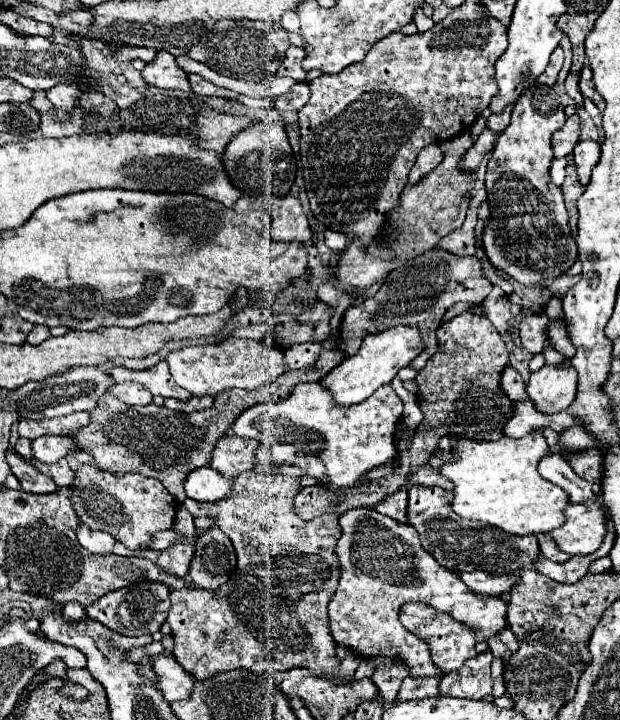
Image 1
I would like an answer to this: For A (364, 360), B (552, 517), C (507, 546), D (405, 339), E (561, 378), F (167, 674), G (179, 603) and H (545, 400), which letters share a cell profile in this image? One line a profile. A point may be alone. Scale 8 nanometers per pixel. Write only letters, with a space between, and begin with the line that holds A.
A D
B
C
E H
F
G

